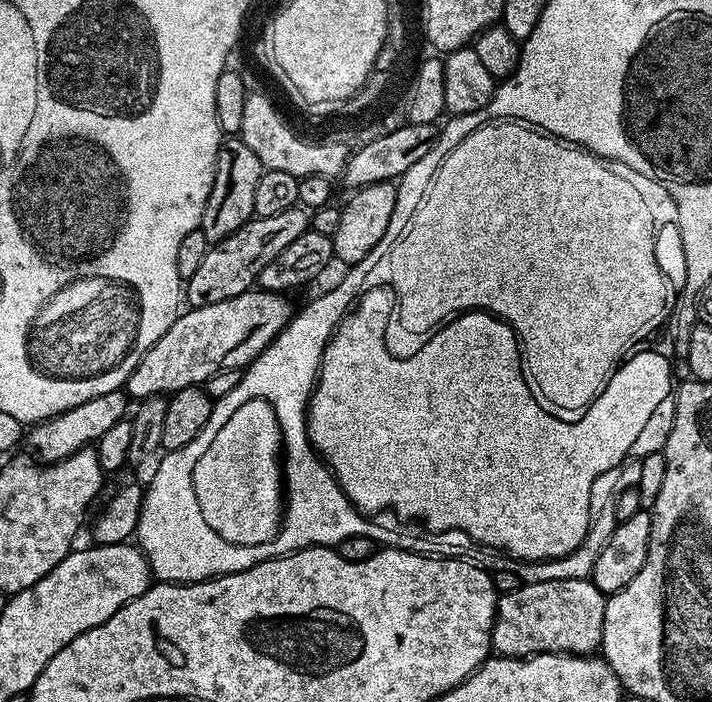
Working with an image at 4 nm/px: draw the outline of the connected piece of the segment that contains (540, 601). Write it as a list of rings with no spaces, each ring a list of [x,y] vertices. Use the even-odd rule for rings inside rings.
[[[588,578],[582,580],[532,580],[531,582],[521,583],[518,590],[505,592],[496,601],[496,621],[492,627],[492,652],[497,656],[514,656],[517,658],[537,656],[543,652],[569,652],[572,656],[586,656],[595,653],[602,642],[604,615],[606,614],[605,599],[605,593],[600,592],[598,586],[594,586],[591,579]]]

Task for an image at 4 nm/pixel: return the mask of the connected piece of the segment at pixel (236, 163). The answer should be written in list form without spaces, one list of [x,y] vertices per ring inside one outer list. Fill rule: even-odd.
[[[228,138],[221,143],[216,159],[216,177],[199,226],[199,231],[206,234],[209,242],[224,240],[230,234],[234,234],[234,230],[253,219],[254,193],[258,187],[258,178],[262,178],[265,170],[258,154],[254,154],[254,150],[250,150],[250,146],[246,146],[244,140]]]

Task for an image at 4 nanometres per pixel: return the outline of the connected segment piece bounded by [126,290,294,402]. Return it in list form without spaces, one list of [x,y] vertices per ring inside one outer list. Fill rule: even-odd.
[[[249,290],[238,294],[234,298],[226,298],[226,302],[214,302],[201,308],[189,307],[188,312],[181,311],[173,319],[170,330],[146,350],[146,354],[138,362],[138,366],[132,368],[132,373],[126,385],[126,392],[133,401],[139,402],[148,396],[164,396],[182,390],[203,385],[214,374],[222,370],[241,370],[248,367],[270,342],[288,324],[294,315],[294,307],[287,295],[279,292],[265,292],[263,290]]]

